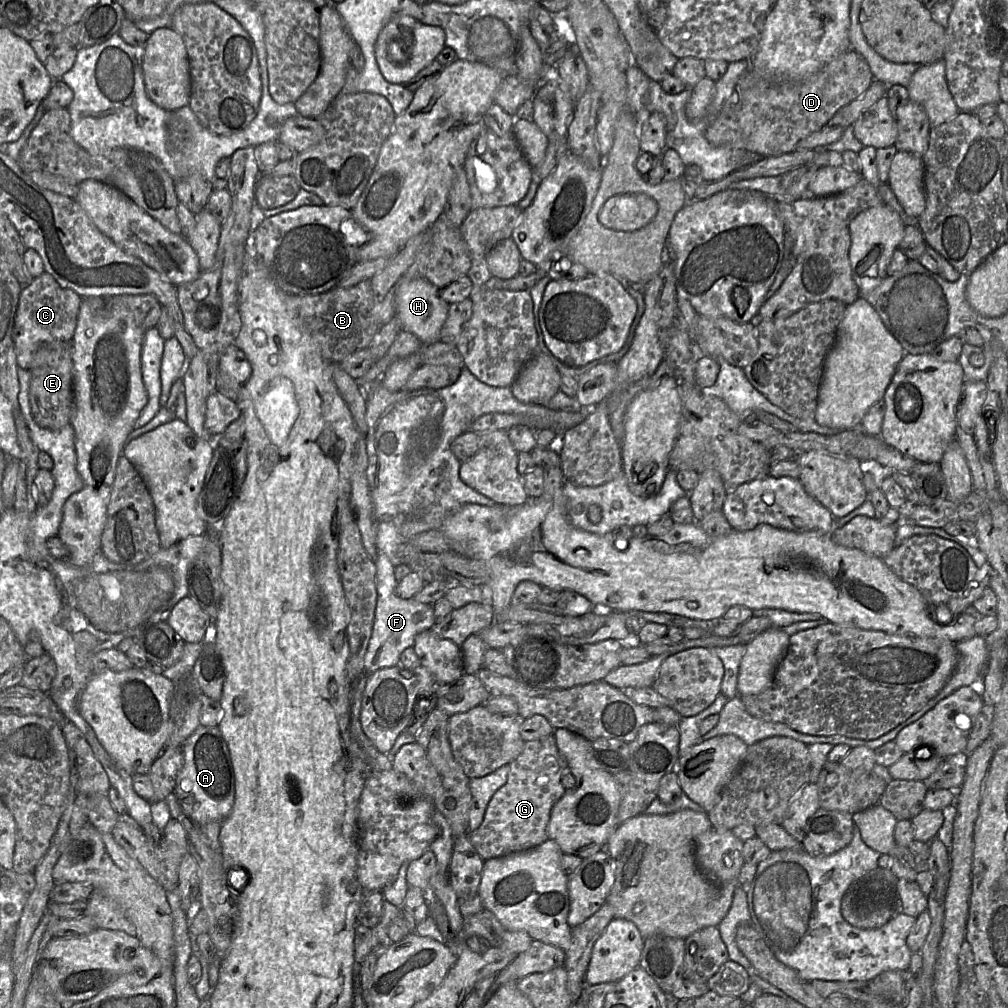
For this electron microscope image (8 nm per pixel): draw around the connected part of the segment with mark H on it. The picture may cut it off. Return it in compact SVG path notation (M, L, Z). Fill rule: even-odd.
M423 276L402 281L395 292L395 307L401 322L401 330L412 333L424 345L440 340L441 329L447 319L449 306L441 299L439 288Z

